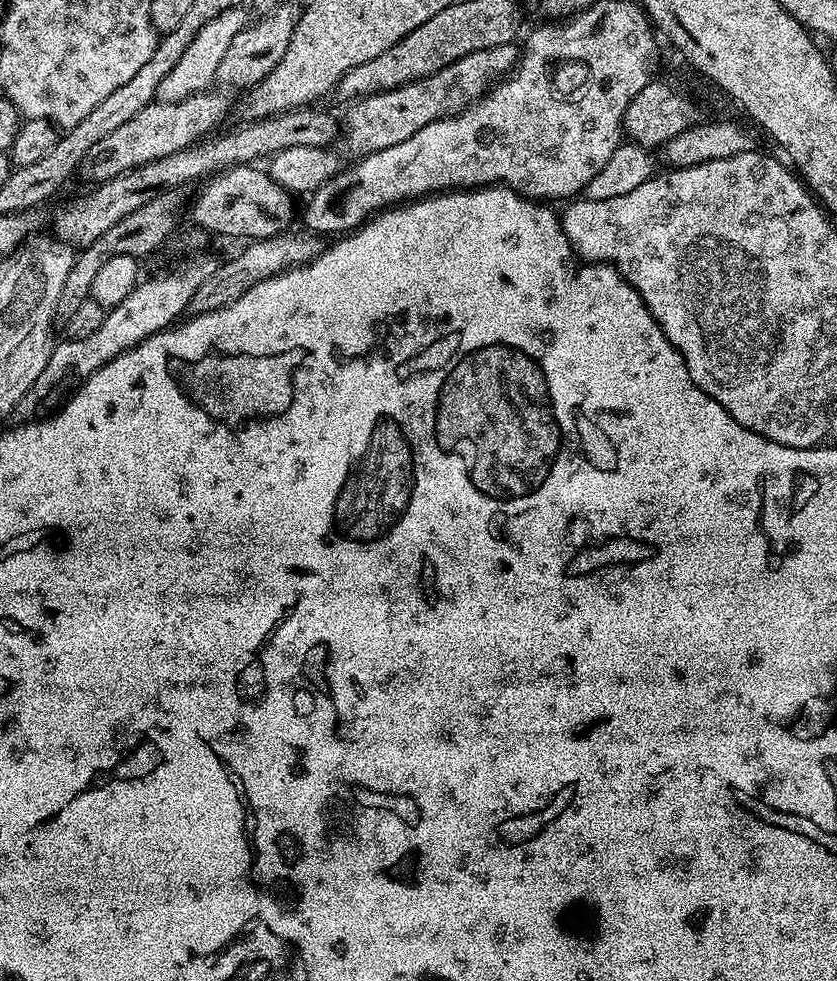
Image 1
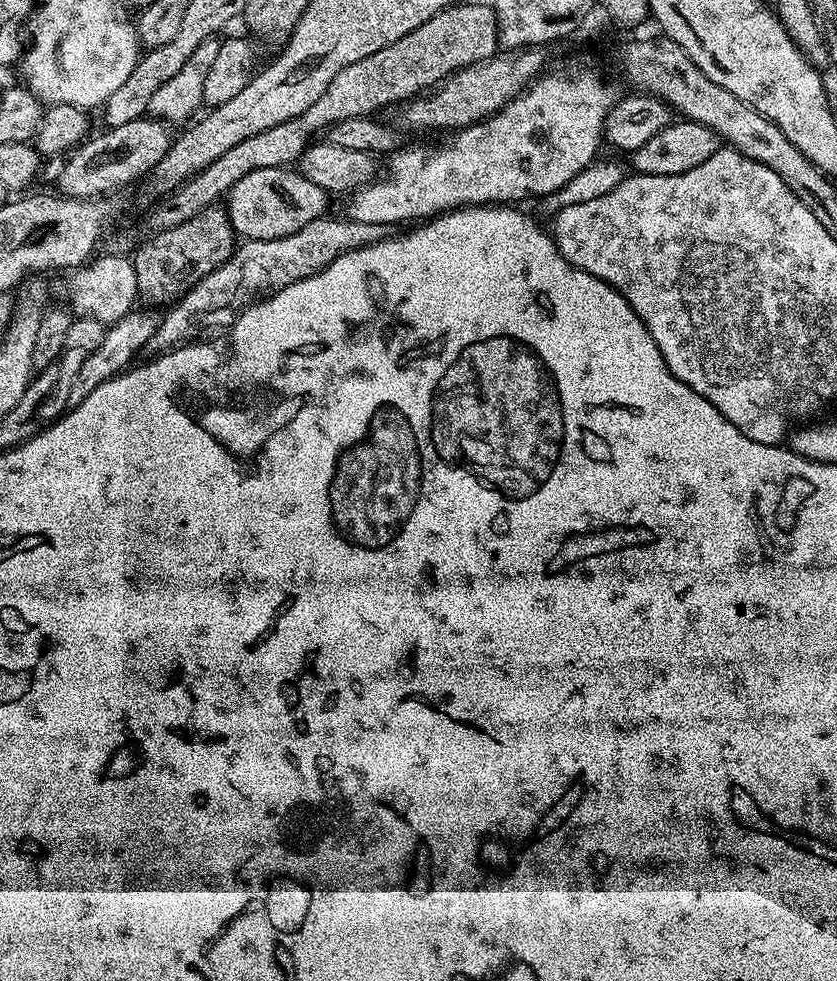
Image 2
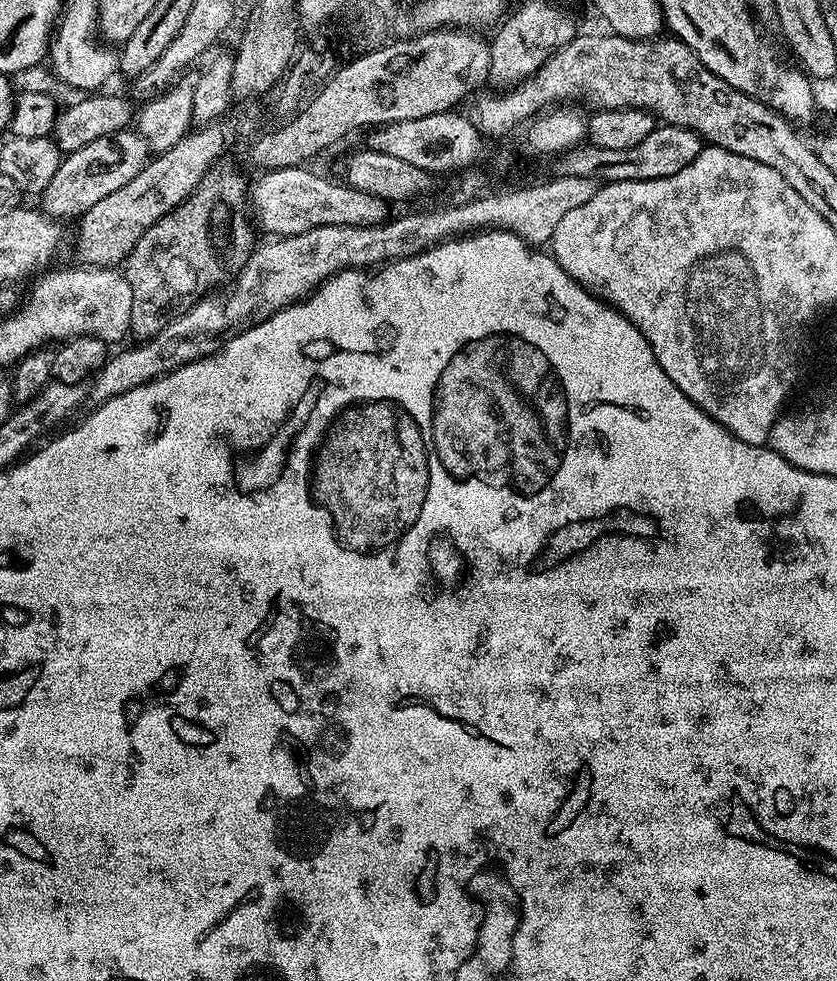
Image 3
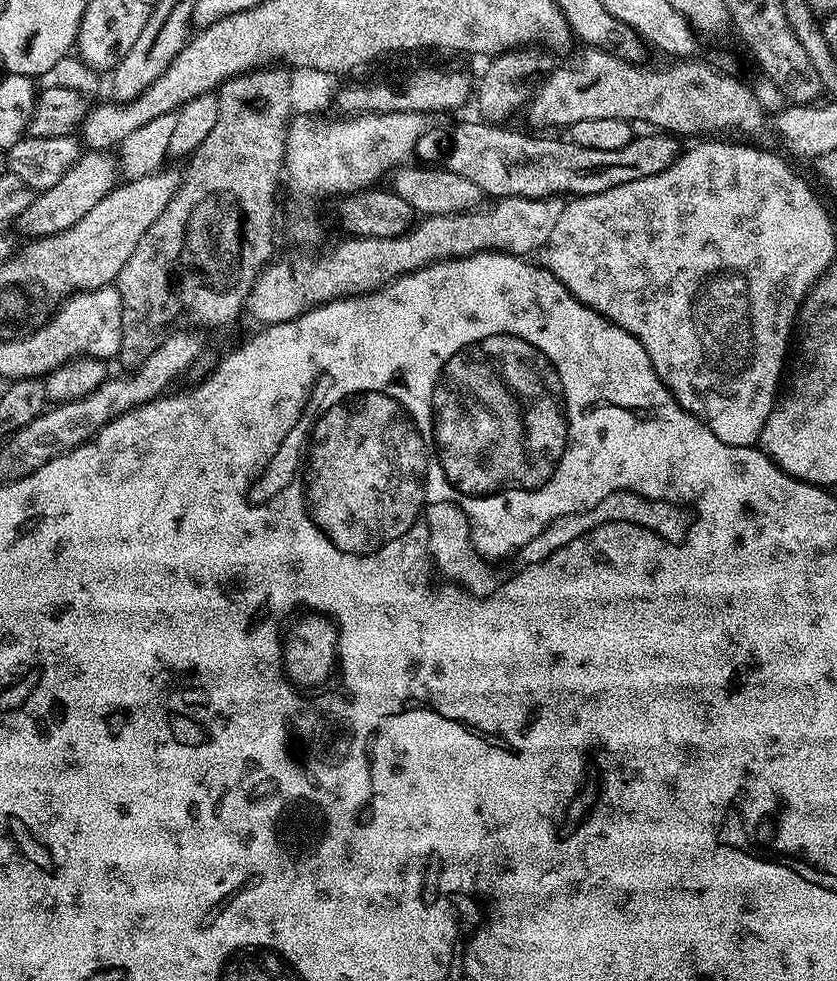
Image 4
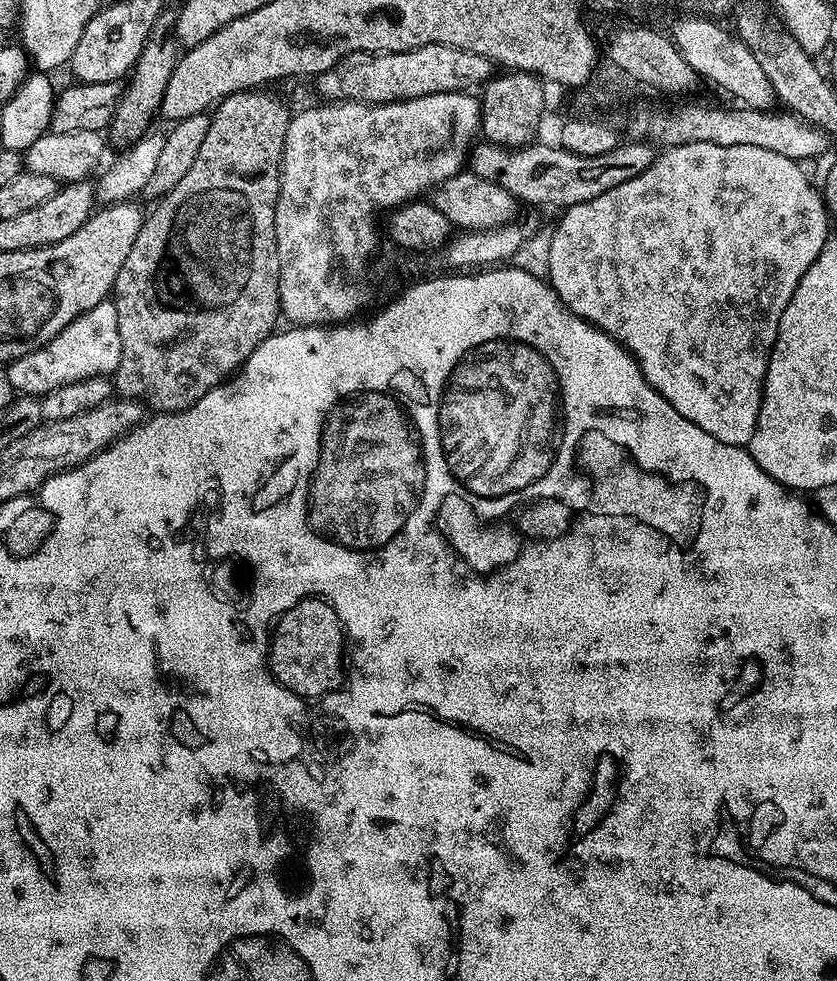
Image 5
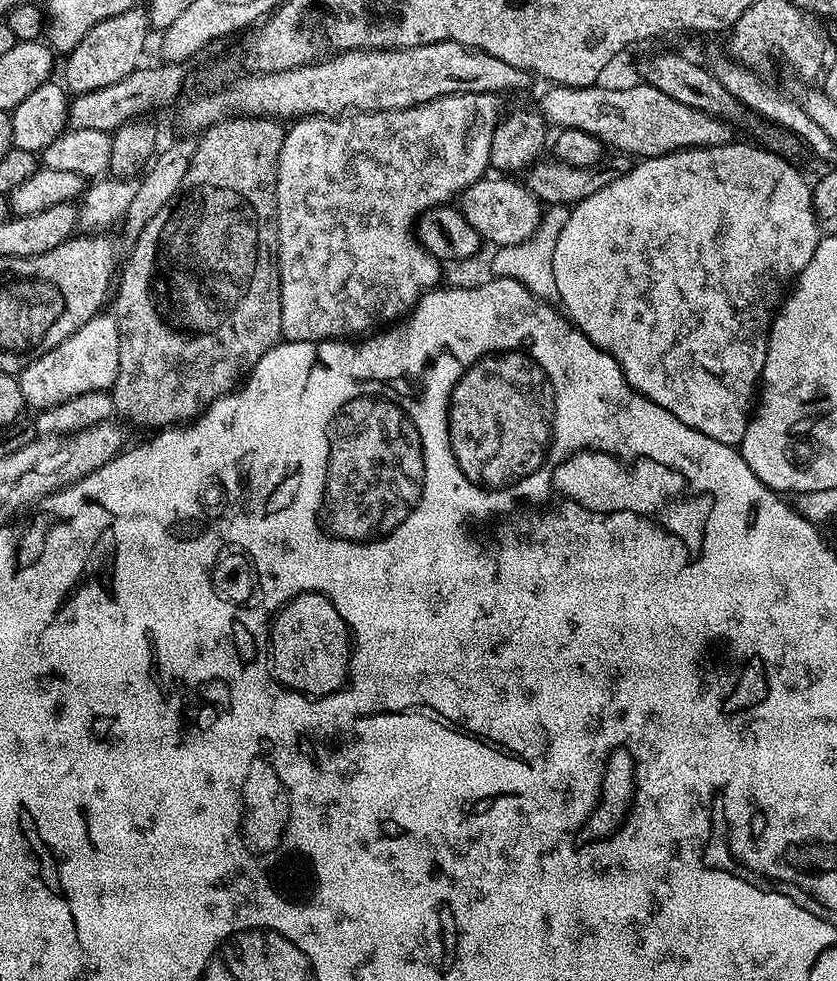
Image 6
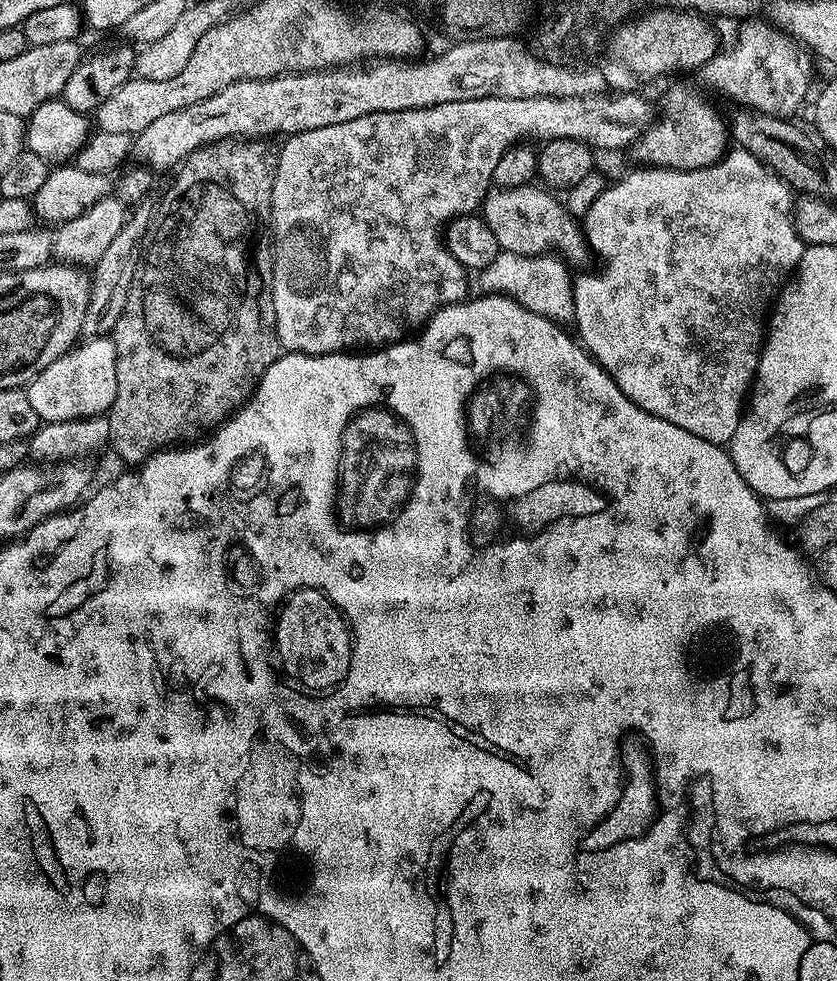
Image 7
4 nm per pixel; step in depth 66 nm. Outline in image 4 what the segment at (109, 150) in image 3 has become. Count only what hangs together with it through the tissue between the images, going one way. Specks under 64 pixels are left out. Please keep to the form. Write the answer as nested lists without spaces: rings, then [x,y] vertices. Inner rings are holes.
[[[88,150],[80,154],[75,162],[58,179],[52,189],[37,191],[33,195],[30,206],[22,210],[18,227],[28,235],[28,238],[53,236],[62,230],[70,230],[74,222],[86,218],[93,206],[98,206],[106,194],[110,194],[118,183],[118,160],[115,155],[104,150]]]

